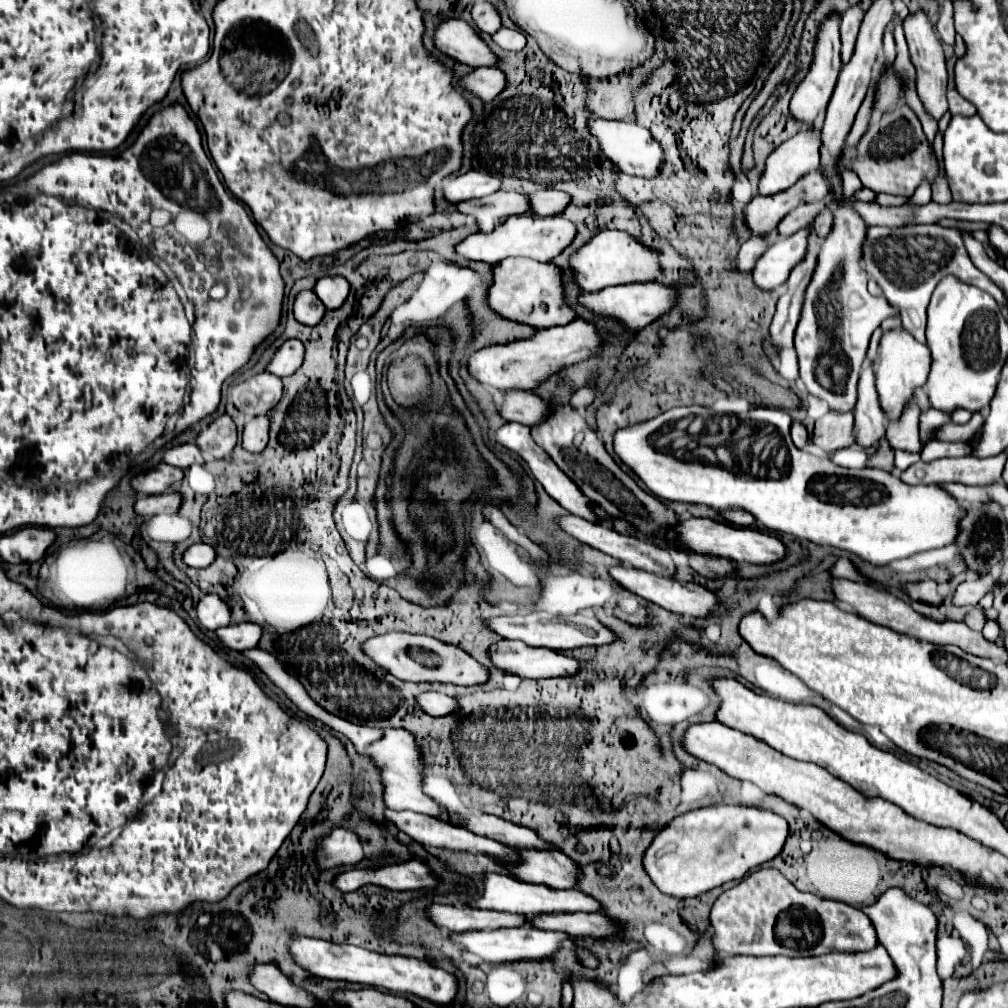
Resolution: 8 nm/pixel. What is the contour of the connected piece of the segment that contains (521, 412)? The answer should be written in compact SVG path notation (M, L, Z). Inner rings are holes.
M506 389L500 393L502 393L502 401L498 403L498 413L506 421L518 421L522 425L532 425L544 419L544 411L550 411L550 407L530 391Z

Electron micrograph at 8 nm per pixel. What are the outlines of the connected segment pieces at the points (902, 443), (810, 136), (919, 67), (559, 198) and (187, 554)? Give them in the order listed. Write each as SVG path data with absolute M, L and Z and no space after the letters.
M908 405L898 421L892 421L886 429L886 439L894 451L908 451L908 453L920 453L922 443L918 437L918 415L920 409L916 405Z
M800 131L776 147L766 159L766 169L758 181L758 195L786 191L808 171L820 167L820 137L816 131Z
M918 9L916 13L910 13L910 15L904 19L904 33L906 33L908 47L910 47L912 63L914 63L916 73L918 73L918 79L916 79L918 95L920 95L926 111L928 111L934 119L940 119L940 117L946 113L946 109L948 109L948 103L946 103L948 73L946 73L946 63L944 63L944 49L942 49L942 43L938 41L936 33L934 33L932 19L930 19L922 9Z
M538 189L528 195L530 201L530 213L532 215L558 215L568 205L568 195L552 189Z
M196 543L196 545L190 545L184 553L182 553L182 561L188 565L188 567L196 567L196 569L202 569L202 567L208 567L214 559L214 551L212 547L208 547L206 543Z

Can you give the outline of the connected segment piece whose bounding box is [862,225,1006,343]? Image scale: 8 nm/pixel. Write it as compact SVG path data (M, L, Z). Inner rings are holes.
M904 225L904 227L868 227L864 245L862 245L862 261L864 271L872 277L888 303L898 311L902 319L902 327L912 331L916 339L926 343L924 329L926 329L926 309L930 303L930 295L946 275L954 275L956 279L974 285L986 293L990 293L998 303L1004 303L1004 293L982 273L974 267L964 247L964 235L960 229L946 229L940 225Z

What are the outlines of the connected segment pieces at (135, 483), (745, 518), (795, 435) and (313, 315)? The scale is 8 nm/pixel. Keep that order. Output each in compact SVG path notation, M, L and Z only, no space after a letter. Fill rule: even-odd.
M158 463L156 467L152 467L146 473L138 473L130 479L130 485L136 493L142 495L154 495L154 493L162 493L166 489L170 489L172 483L182 479L182 469L166 465L166 463Z
M724 511L724 513L720 513L720 517L732 525L744 525L744 527L754 525L752 515L748 515L746 511Z
M794 421L790 433L792 433L792 441L794 441L794 445L796 445L798 449L802 449L802 447L806 445L806 441L808 441L808 431L806 431L806 427L804 427L802 423Z
M300 291L294 299L294 319L304 325L316 325L324 317L324 305L316 297L314 291Z

